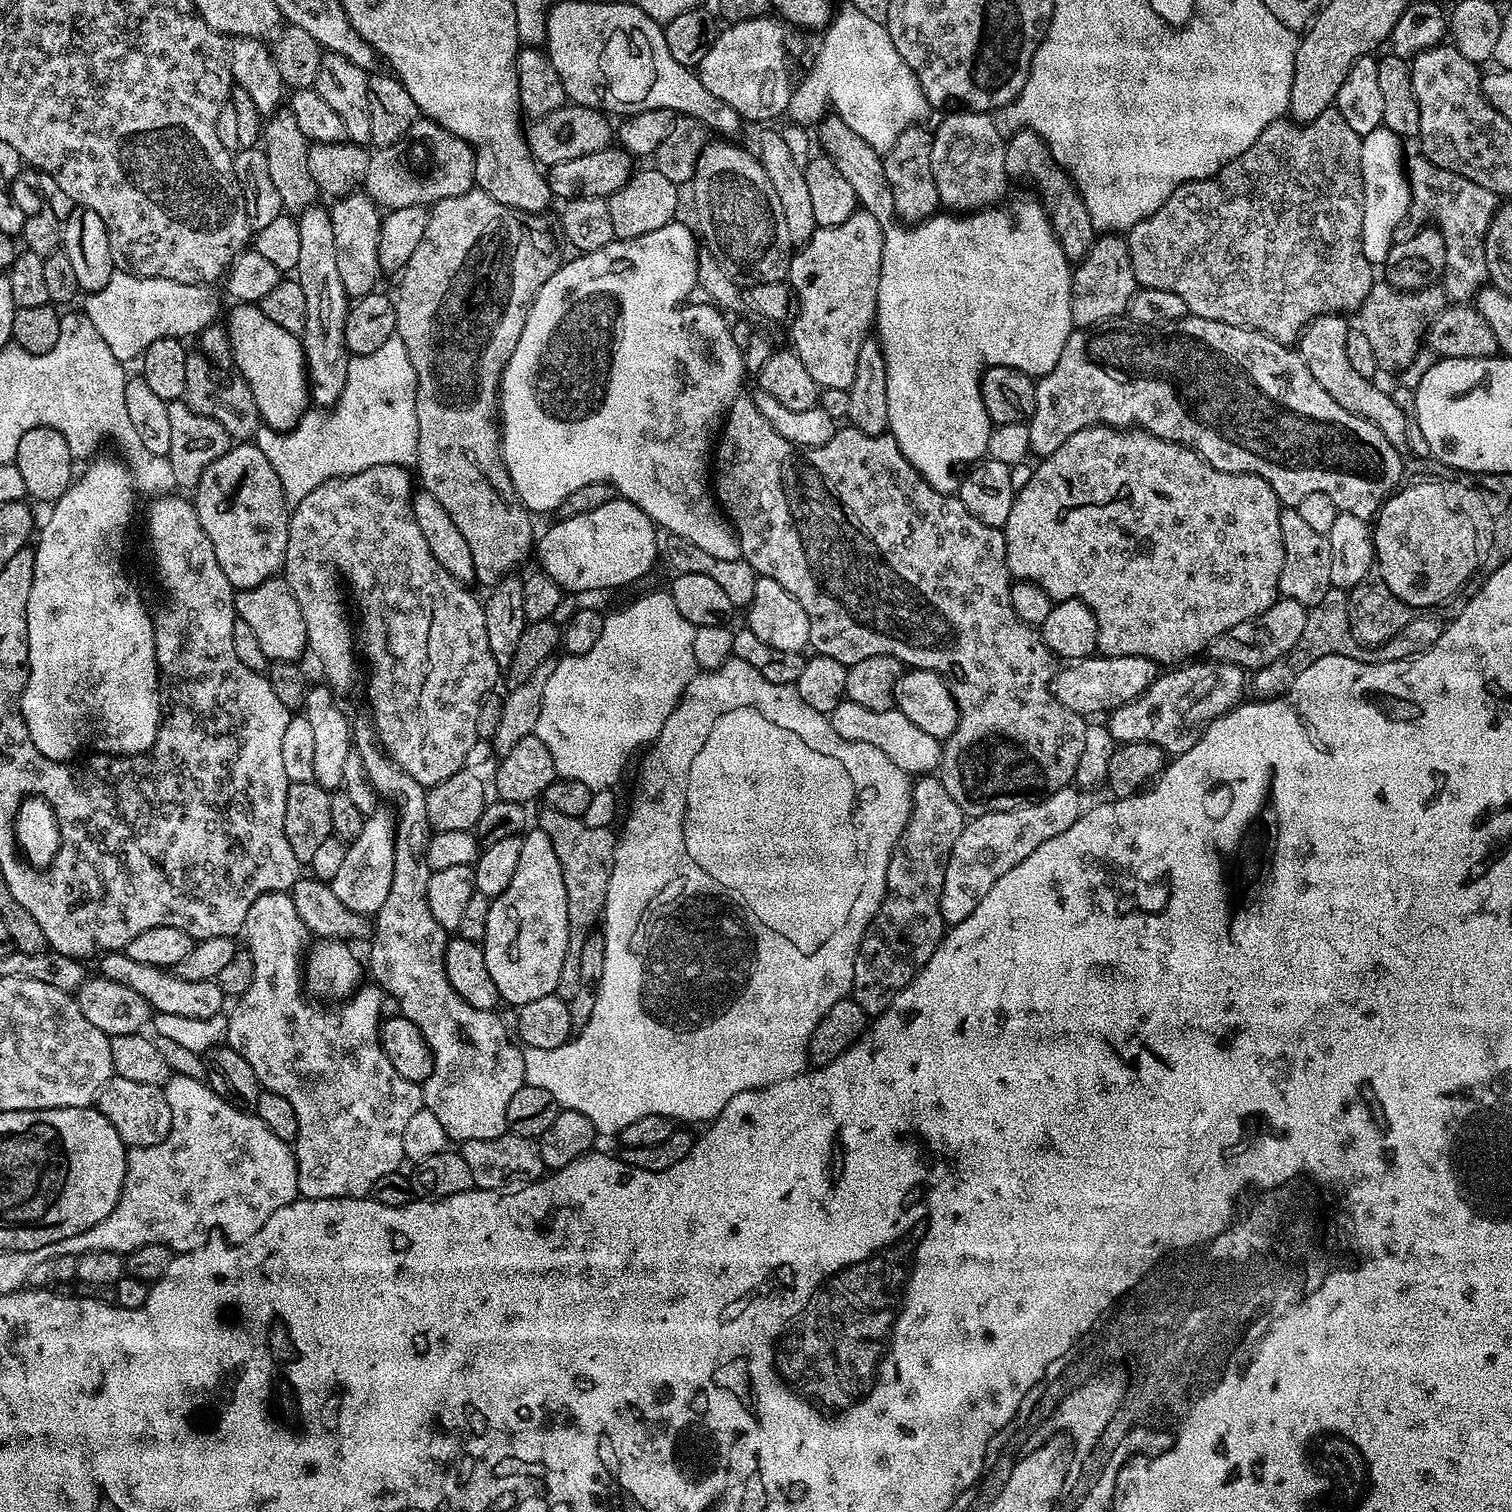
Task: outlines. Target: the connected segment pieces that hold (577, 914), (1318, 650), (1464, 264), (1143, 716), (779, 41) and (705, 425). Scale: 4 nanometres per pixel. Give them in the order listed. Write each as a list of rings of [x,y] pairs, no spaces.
[[[541,807],[538,827],[544,831],[546,838],[554,842],[554,854],[558,854],[558,862],[562,866],[562,882],[566,882],[566,914],[568,915],[568,945],[566,946],[566,958],[562,962],[562,974],[558,974],[558,986],[555,995],[570,1001],[574,994],[578,994],[582,983],[582,946],[586,946],[586,938],[597,931],[604,915],[604,903],[606,902],[606,890],[610,886],[610,874],[614,870],[614,854],[616,853],[617,833],[611,827],[599,829],[586,824],[583,818],[561,814],[558,810],[550,810]]]
[[[1332,587],[1326,594],[1326,598],[1322,598],[1322,602],[1318,602],[1310,609],[1306,618],[1306,626],[1302,630],[1302,638],[1298,638],[1298,642],[1294,642],[1294,646],[1290,650],[1286,650],[1286,654],[1282,654],[1282,658],[1274,658],[1274,662],[1270,662],[1270,666],[1255,669],[1250,676],[1250,688],[1251,691],[1252,688],[1256,691],[1255,695],[1259,699],[1273,700],[1276,696],[1286,694],[1286,690],[1290,690],[1290,686],[1294,686],[1294,678],[1298,678],[1298,674],[1302,674],[1302,670],[1306,670],[1306,666],[1314,666],[1314,662],[1318,662],[1318,658],[1327,656],[1349,656],[1358,662],[1367,664],[1409,660],[1411,656],[1417,656],[1430,650],[1430,646],[1434,646],[1434,642],[1438,642],[1438,638],[1442,638],[1445,627],[1445,621],[1440,621],[1436,614],[1416,614],[1413,615],[1410,623],[1402,626],[1402,630],[1398,630],[1398,634],[1394,634],[1384,644],[1375,646],[1360,644],[1358,638],[1354,638],[1354,634],[1350,630],[1348,592],[1342,588]]]
[[[1423,154],[1409,159],[1406,164],[1412,186],[1412,212],[1420,222],[1431,222],[1439,228],[1446,242],[1446,266],[1442,277],[1444,295],[1452,302],[1468,302],[1489,283],[1486,270],[1486,230],[1498,207],[1496,193],[1454,174],[1454,170],[1442,170],[1434,166]]]
[[[1205,659],[1205,664],[1188,662],[1157,675],[1155,682],[1134,701],[1107,713],[1106,725],[1117,745],[1146,742],[1158,746],[1169,757],[1186,754],[1214,720],[1225,716],[1245,699],[1245,669],[1221,660]]]
[[[772,14],[737,20],[717,35],[710,50],[706,50],[706,58],[698,65],[702,86],[714,98],[722,98],[726,106],[734,106],[745,121],[772,120],[788,111],[794,83],[788,69],[788,36],[784,28],[785,21]]]
[[[680,223],[667,224],[662,226],[662,230],[654,230],[651,234],[642,234],[638,238],[611,240],[602,250],[573,255],[573,260],[565,259],[559,270],[546,282],[546,286],[538,290],[528,311],[526,326],[522,326],[522,338],[518,338],[518,346],[514,346],[514,354],[510,362],[506,362],[506,370],[500,379],[500,452],[504,456],[504,465],[510,474],[510,482],[514,482],[518,498],[533,514],[555,513],[560,503],[573,494],[574,490],[591,483],[608,483],[613,485],[623,499],[641,508],[652,519],[653,524],[663,531],[665,528],[665,533],[686,538],[686,542],[694,542],[694,546],[702,546],[702,550],[706,550],[706,554],[711,554],[714,558],[738,560],[741,559],[741,554],[736,531],[732,529],[732,523],[724,515],[710,487],[710,457],[730,406],[741,395],[743,388],[740,387],[746,381],[744,354],[734,343],[729,321],[719,308],[708,302],[688,304],[685,308],[680,308],[680,303],[691,292],[697,291],[698,249],[697,233],[693,229],[692,233],[686,225]]]

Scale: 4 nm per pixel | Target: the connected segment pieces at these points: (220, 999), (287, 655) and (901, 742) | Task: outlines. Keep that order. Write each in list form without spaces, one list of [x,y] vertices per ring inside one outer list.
[[[127,951],[106,952],[99,957],[99,975],[107,980],[122,982],[122,986],[132,986],[146,998],[153,1013],[176,1014],[179,1017],[192,1019],[210,1019],[221,1015],[225,1011],[226,997],[224,991],[216,985],[215,980],[206,982],[190,982],[186,978],[176,975],[175,971],[136,964],[128,957]]]
[[[273,578],[253,588],[241,588],[235,593],[236,615],[251,627],[268,661],[296,662],[303,652],[309,651],[306,634],[306,618],[302,618],[302,606],[294,598],[294,590],[283,578]]]
[[[845,698],[830,714],[834,734],[846,738],[850,742],[868,742],[870,746],[878,746],[894,766],[909,774],[932,774],[940,767],[941,741],[935,740],[926,730],[918,730],[910,718],[906,718],[895,707],[885,712],[866,710],[866,706],[858,706],[858,702]]]

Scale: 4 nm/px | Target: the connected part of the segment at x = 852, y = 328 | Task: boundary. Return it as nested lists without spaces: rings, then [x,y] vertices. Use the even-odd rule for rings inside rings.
[[[858,210],[838,226],[817,228],[816,233],[792,253],[786,281],[794,297],[794,312],[796,308],[796,317],[792,320],[790,347],[798,354],[798,358],[802,358],[802,366],[806,366],[810,378],[814,378],[814,382],[822,390],[847,389],[854,382],[854,366],[858,366],[858,350],[862,342],[869,339],[876,323],[878,278],[882,270],[883,245],[884,228],[878,222],[878,218],[874,218],[874,214]]]

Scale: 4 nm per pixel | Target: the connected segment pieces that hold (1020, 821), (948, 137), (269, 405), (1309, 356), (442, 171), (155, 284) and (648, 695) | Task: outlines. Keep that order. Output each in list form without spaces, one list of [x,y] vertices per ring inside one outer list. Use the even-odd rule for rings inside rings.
[[[1069,786],[1014,810],[998,810],[994,814],[971,817],[965,823],[962,834],[958,834],[958,842],[954,842],[954,850],[946,862],[940,903],[945,925],[966,922],[966,918],[978,910],[978,902],[990,894],[990,886],[994,886],[994,882],[998,882],[1006,870],[1014,870],[1014,866],[1018,866],[1022,858],[1030,858],[1030,854],[1034,854],[1042,842],[1058,838],[1062,830],[1074,826],[1082,811],[1079,794],[1075,787]]]
[[[958,110],[949,113],[933,131],[930,168],[937,183],[941,205],[950,212],[967,214],[993,207],[1010,187],[1005,172],[1005,135],[987,113]]]
[[[240,302],[235,307],[226,321],[232,360],[241,378],[250,386],[254,402],[258,402],[261,421],[279,432],[289,432],[310,408],[308,369],[304,366],[301,337],[282,330],[282,326],[274,326],[255,303]]]
[[[1333,314],[1319,316],[1310,321],[1300,333],[1298,341],[1298,351],[1302,362],[1306,362],[1306,370],[1314,374],[1314,379],[1322,385],[1322,390],[1326,390],[1326,394],[1330,394],[1330,398],[1334,398],[1334,402],[1338,402],[1342,410],[1350,410],[1350,414],[1378,426],[1378,430],[1382,430],[1390,446],[1394,446],[1397,450],[1407,449],[1407,432],[1410,421],[1398,408],[1387,387],[1379,388],[1375,379],[1362,378],[1362,374],[1358,374],[1354,366],[1350,366],[1350,358],[1346,358],[1346,338],[1350,325],[1344,320],[1347,319],[1343,315]]]
[[[417,117],[411,126],[412,138],[422,140],[428,146],[430,168],[428,172],[418,174],[406,162],[403,147],[392,145],[390,147],[376,148],[370,154],[369,169],[363,187],[365,193],[384,210],[402,209],[403,206],[429,207],[448,197],[457,197],[464,194],[475,185],[476,156],[467,140],[450,134],[440,124],[436,124],[428,117]]]
[[[116,270],[113,271],[110,282],[102,286],[102,290],[87,293],[85,300],[88,301],[82,305],[82,311],[90,318],[90,322],[94,322],[94,330],[102,334],[102,342],[106,342],[114,358],[122,362],[139,361],[144,355],[146,346],[150,346],[150,342],[158,342],[158,338],[167,336],[195,338],[207,328],[213,327],[217,323],[216,315],[220,312],[220,296],[212,288],[215,287],[207,283],[183,284],[174,282],[170,278],[138,276],[131,270]]]
[[[671,591],[648,592],[645,596],[638,597],[633,604],[618,609],[617,612],[611,613],[609,611],[604,617],[602,634],[598,638],[598,643],[591,650],[586,650],[586,654],[578,654],[577,656],[564,654],[556,660],[554,674],[550,674],[550,678],[546,678],[546,690],[542,694],[542,714],[538,714],[538,726],[534,735],[542,738],[546,750],[550,750],[550,758],[554,758],[557,777],[574,782],[583,782],[585,786],[590,786],[593,793],[616,788],[615,784],[619,782],[620,775],[623,774],[624,767],[628,764],[628,759],[636,751],[639,753],[645,746],[651,745],[652,741],[658,738],[658,734],[662,734],[662,726],[666,726],[666,718],[670,718],[670,714],[678,706],[686,686],[696,675],[698,671],[694,662],[694,634],[696,630],[697,628],[694,625],[686,622],[686,618],[682,618],[678,606],[674,606]]]

